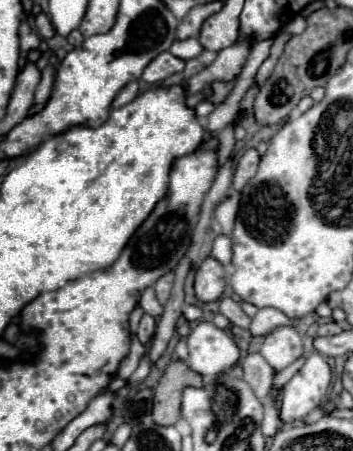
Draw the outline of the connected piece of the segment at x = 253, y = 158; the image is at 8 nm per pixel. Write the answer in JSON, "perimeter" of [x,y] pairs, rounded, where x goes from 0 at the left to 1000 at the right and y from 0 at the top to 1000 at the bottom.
{"perimeter":[[[703,330],[680,357],[674,357],[674,370],[669,370],[669,384],[663,384],[663,419],[680,424],[725,384],[731,375],[731,357],[737,357],[737,344],[725,330]]]}

